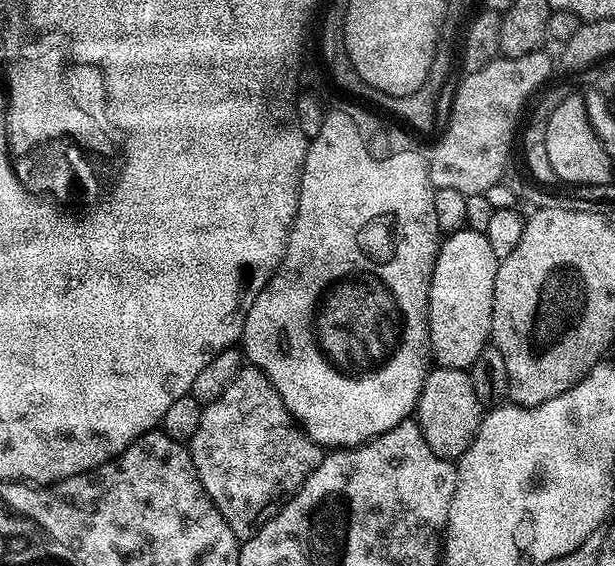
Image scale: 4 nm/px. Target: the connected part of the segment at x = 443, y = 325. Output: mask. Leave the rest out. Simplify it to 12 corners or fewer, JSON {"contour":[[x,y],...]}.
{"contour":[[485,233],[442,240],[429,351],[468,370],[490,344],[498,264]]}

